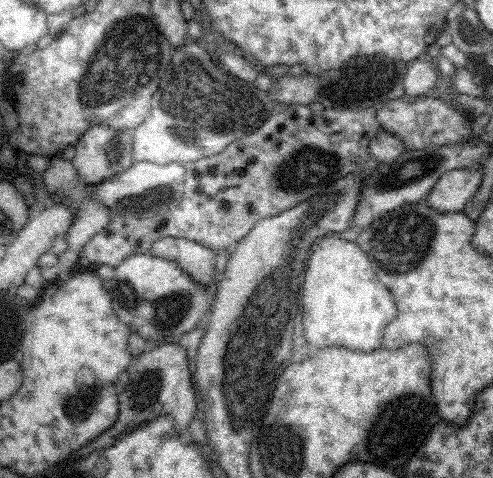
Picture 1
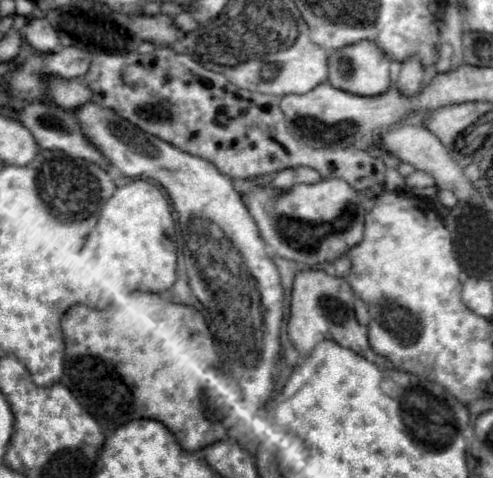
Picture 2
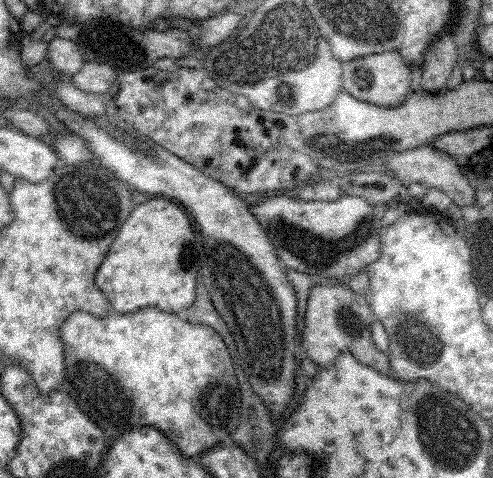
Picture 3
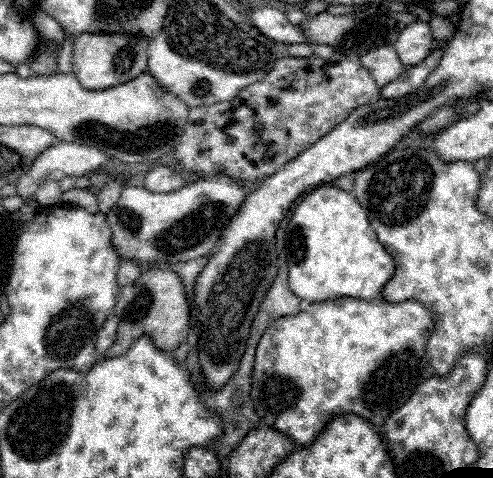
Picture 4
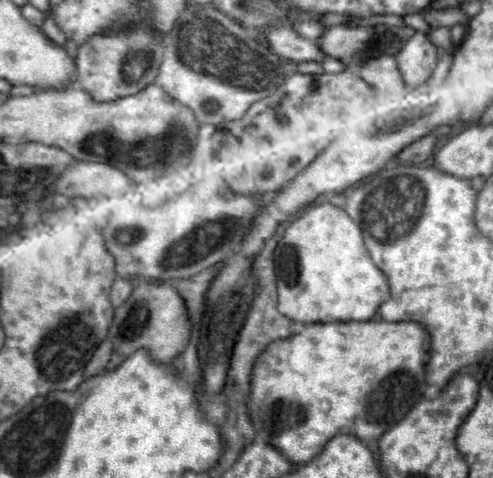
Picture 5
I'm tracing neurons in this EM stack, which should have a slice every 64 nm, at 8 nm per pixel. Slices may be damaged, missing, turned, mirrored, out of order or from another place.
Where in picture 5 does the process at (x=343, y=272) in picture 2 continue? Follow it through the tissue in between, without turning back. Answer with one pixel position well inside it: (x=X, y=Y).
(x=121, y=290)

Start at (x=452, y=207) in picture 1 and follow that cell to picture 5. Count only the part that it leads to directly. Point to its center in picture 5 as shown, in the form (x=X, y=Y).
(x=471, y=154)

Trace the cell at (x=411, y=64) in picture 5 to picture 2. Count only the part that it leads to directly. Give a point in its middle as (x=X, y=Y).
(x=41, y=36)

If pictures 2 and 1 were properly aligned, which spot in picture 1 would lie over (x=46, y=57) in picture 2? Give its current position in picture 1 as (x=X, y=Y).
(x=414, y=104)

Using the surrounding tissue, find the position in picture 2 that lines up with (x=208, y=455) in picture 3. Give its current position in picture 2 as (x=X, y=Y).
(x=205, y=447)

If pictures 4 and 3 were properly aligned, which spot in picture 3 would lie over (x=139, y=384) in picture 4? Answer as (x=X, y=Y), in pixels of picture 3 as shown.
(x=348, y=391)

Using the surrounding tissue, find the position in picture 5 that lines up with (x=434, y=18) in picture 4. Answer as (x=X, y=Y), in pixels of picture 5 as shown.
(x=440, y=34)

